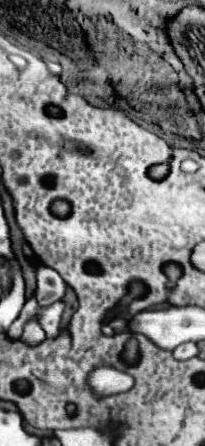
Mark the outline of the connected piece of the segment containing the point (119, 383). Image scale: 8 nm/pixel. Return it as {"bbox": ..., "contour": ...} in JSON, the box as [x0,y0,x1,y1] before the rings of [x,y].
{"bbox":[87,365,133,397],"contour":[[[101,365],[89,373],[87,385],[95,397],[109,397],[109,395],[119,395],[129,391],[133,387],[133,377],[115,367]]]}

